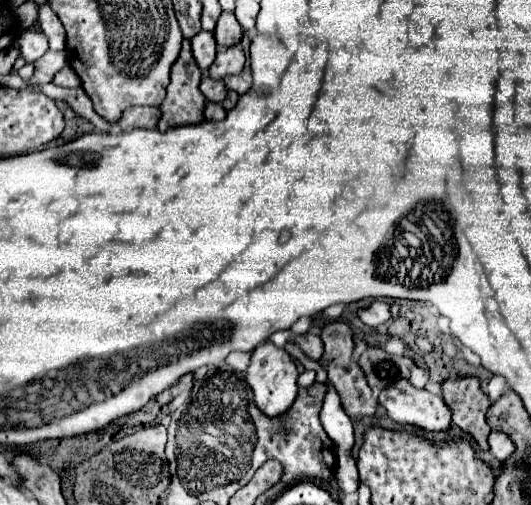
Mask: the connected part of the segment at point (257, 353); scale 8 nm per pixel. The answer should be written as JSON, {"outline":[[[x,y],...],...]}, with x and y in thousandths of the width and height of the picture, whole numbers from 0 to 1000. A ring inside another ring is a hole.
{"outline":[[[499,675],[488,687],[480,687],[480,695],[473,703],[473,719],[465,727],[461,754],[476,770],[484,806],[503,826],[525,826],[525,822],[533,822],[533,814],[540,814],[548,806],[548,798],[559,786],[559,747],[563,747],[563,735],[559,735],[559,723],[552,719],[548,703],[537,691],[525,691],[522,683],[514,683],[510,675]]]}

